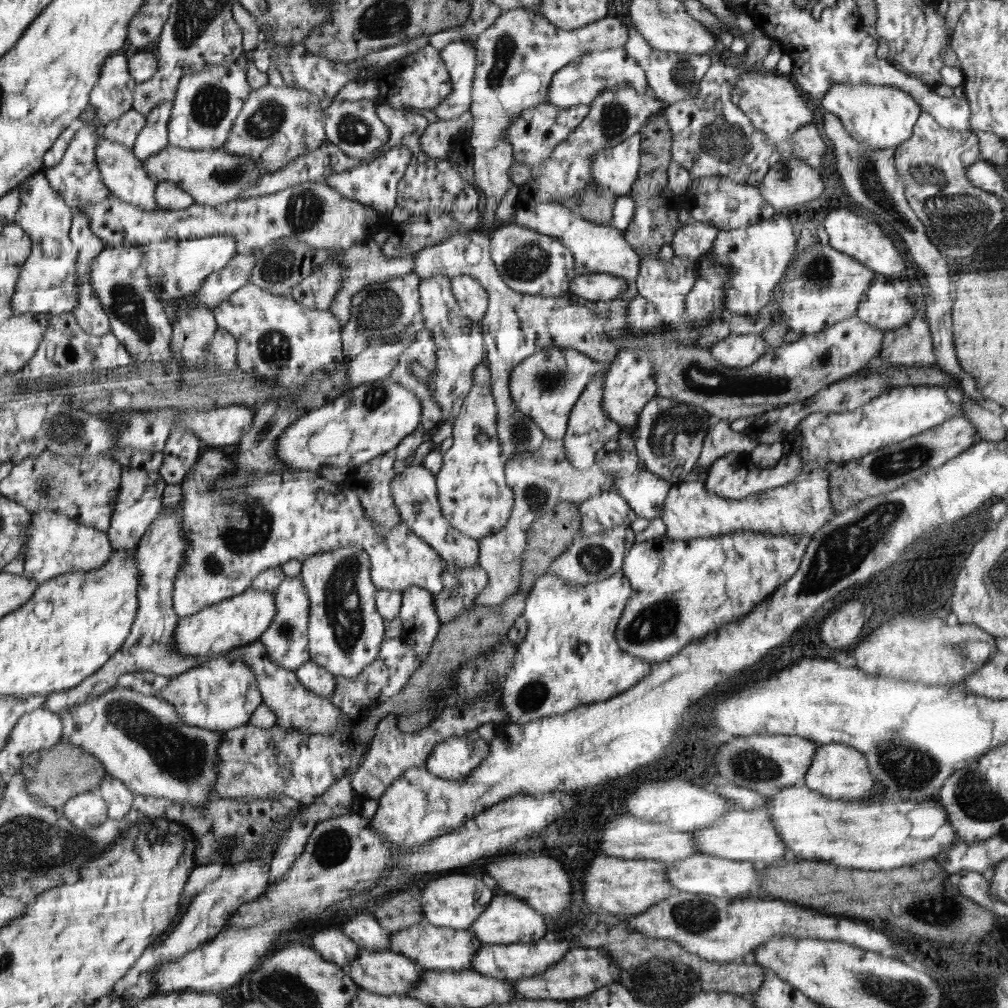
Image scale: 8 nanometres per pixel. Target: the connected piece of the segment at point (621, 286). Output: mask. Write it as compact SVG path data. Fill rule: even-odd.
M610 273L576 274L571 282L570 295L589 301L612 301L627 289L624 278Z

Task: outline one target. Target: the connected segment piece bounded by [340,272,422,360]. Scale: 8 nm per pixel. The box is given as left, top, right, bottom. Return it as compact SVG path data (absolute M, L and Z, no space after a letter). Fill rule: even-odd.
M408 273L392 280L386 280L378 284L366 285L357 293L352 295L352 303L350 303L350 320L348 324L342 326L340 337L342 338L342 353L346 360L354 360L356 356L362 353L366 340L375 339L378 334L380 336L398 335L404 328L408 328L410 324L415 322L415 318L422 311L422 297L419 295L419 284L422 278L416 273Z

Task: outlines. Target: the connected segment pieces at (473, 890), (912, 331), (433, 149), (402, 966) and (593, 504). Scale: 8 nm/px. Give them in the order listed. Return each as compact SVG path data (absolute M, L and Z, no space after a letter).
M442 873L438 878L432 878L422 888L424 922L437 927L446 927L456 930L466 930L475 926L475 920L487 909L487 904L495 898L488 882L482 882L472 876Z
M912 318L899 329L883 331L877 358L892 365L915 368L936 365L933 338L926 319Z
M464 114L452 120L437 119L429 123L420 137L420 148L430 158L438 158L440 161L447 161L448 150L451 143L458 136L469 134L472 129L472 119L469 114Z
M368 948L360 950L359 958L352 960L350 966L346 966L345 969L347 969L351 980L362 990L365 989L381 995L397 994L406 996L411 994L411 989L419 984L419 980L422 980L427 971L422 965L416 964L416 960L410 960L408 956L402 956L402 954L393 953L390 950L375 951Z
M614 488L592 496L578 508L581 514L581 536L594 535L616 526L628 526L638 518L638 514Z

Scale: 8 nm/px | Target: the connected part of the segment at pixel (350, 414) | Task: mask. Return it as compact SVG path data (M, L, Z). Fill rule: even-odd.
M388 378L360 383L339 399L312 409L293 423L277 441L276 453L287 470L302 469L319 474L324 467L334 466L344 472L399 447L419 428L423 415L423 404L403 385Z

